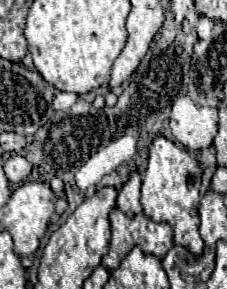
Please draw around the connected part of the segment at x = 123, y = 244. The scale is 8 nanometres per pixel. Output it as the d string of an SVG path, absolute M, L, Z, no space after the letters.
M114 208L110 214L110 224L110 252L102 258L102 266L106 266L108 270L116 270L122 258L134 246L140 246L144 254L152 254L156 258L162 258L174 246L172 228L166 222L152 222L144 214L128 218L118 208Z

